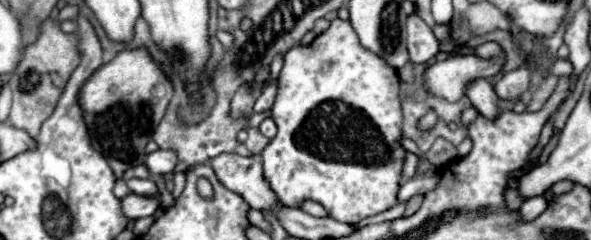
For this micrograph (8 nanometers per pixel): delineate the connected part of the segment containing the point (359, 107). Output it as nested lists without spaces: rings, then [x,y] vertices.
[[[334,18],[330,28],[314,38],[312,44],[290,48],[278,76],[278,92],[272,118],[278,134],[262,150],[264,178],[284,206],[300,208],[304,200],[320,202],[330,218],[356,224],[366,216],[380,214],[396,206],[400,170],[406,150],[400,146],[402,110],[398,100],[400,78],[384,58],[364,50],[350,22]]]

